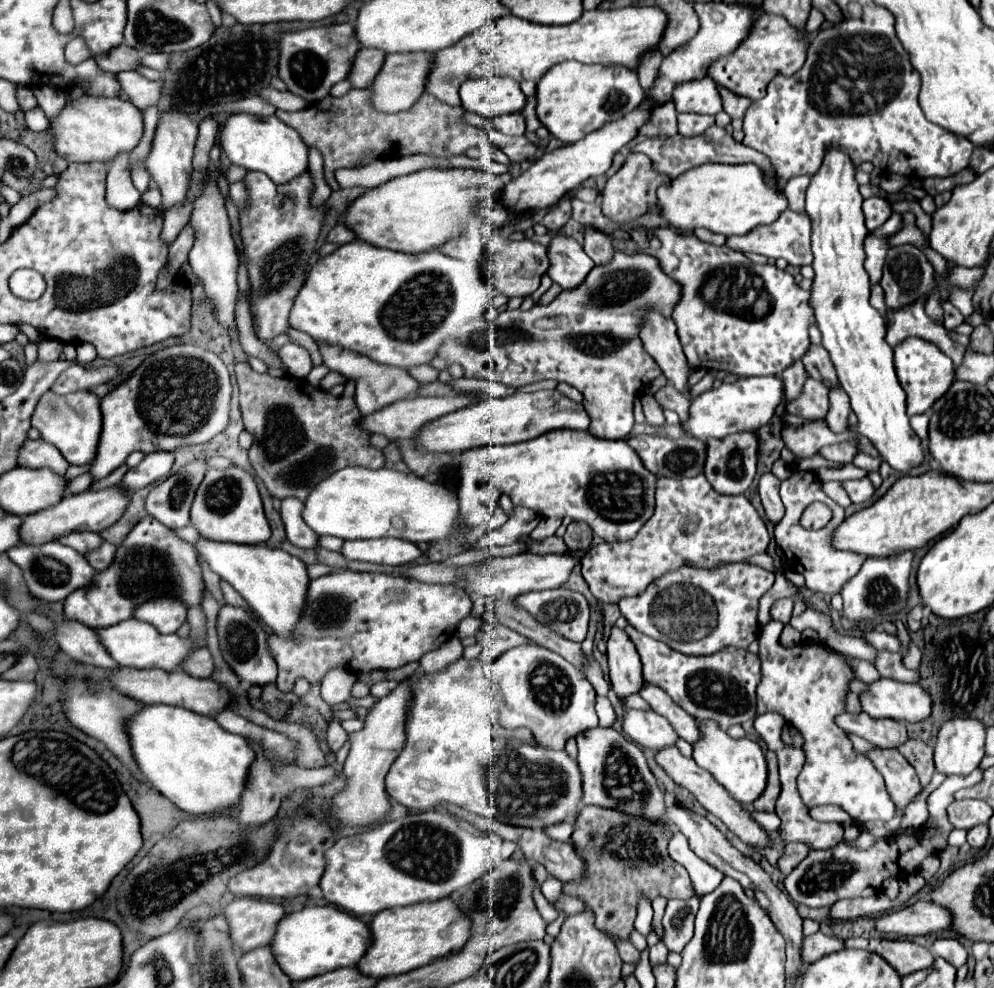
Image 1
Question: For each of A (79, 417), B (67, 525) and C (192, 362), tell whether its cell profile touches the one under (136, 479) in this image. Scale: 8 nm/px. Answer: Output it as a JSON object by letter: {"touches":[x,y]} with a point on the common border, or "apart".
{"A":"apart","B":{"touches":[123,488]},"C":{"touches":[159,450]}}

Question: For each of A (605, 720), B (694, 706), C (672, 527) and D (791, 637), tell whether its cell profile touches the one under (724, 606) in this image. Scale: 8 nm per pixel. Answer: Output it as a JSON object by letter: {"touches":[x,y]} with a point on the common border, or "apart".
{"A":"apart","B":{"touches":[681,651]},"C":{"touches":[679,567]},"D":"apart"}

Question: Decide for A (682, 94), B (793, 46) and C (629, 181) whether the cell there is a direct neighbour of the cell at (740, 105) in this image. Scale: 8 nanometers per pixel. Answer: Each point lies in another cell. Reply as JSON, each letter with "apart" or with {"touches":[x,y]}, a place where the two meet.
{"A":{"touches":[721,100]},"B":{"touches":[734,92]},"C":"apart"}

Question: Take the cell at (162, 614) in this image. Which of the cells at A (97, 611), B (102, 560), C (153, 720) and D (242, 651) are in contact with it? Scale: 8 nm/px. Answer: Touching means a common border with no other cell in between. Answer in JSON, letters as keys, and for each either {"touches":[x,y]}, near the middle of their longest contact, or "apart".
{"A":{"touches":[160,598]},"B":"apart","C":"apart","D":"apart"}

